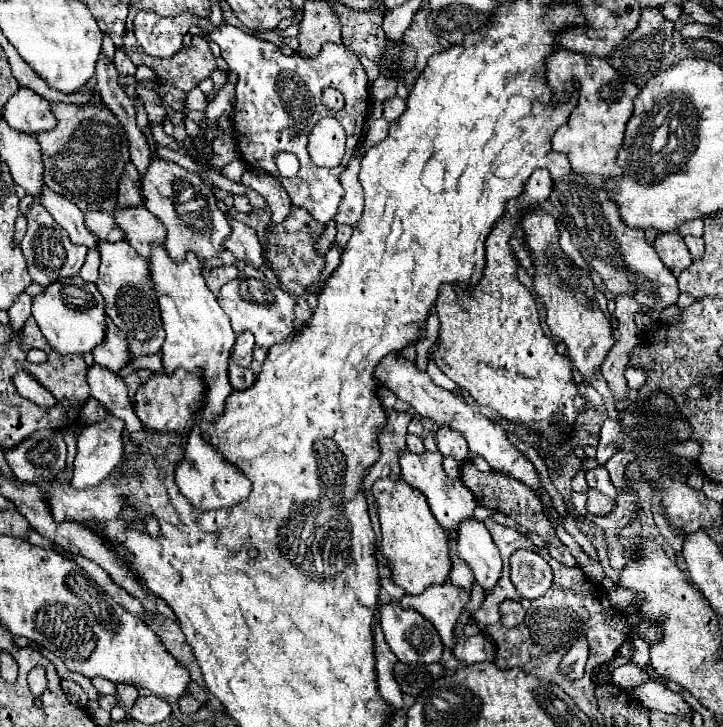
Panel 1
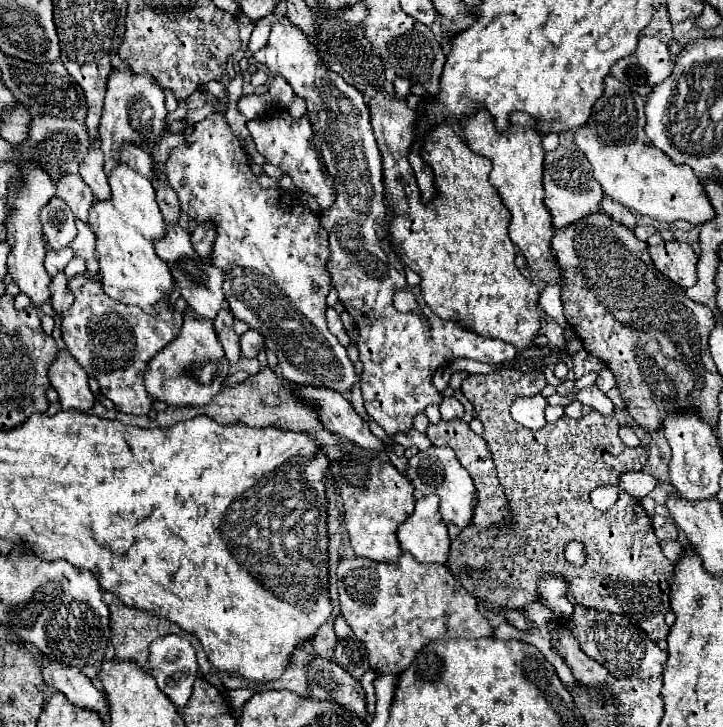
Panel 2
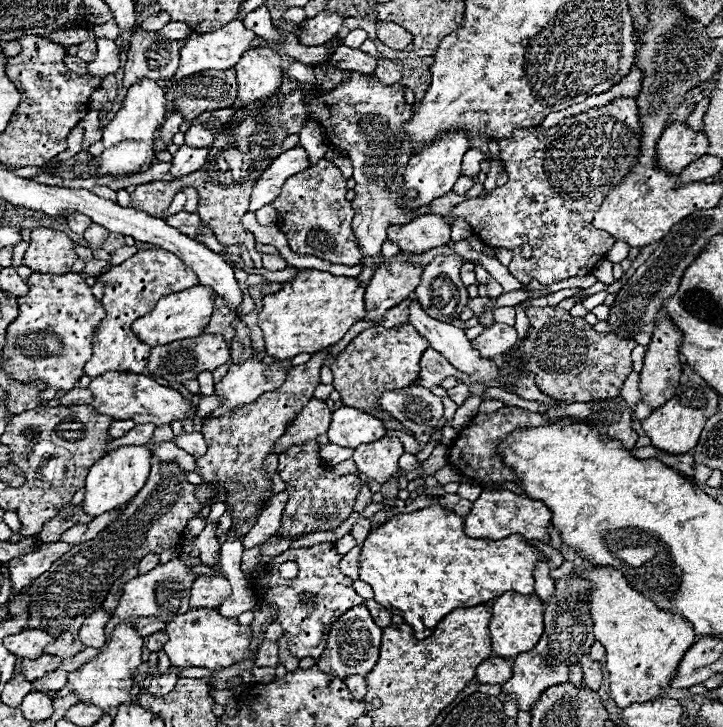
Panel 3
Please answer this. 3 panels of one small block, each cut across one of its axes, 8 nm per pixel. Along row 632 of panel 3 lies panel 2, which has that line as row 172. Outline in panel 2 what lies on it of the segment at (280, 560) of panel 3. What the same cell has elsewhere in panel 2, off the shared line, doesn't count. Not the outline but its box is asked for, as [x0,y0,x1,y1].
[248,110,336,210]

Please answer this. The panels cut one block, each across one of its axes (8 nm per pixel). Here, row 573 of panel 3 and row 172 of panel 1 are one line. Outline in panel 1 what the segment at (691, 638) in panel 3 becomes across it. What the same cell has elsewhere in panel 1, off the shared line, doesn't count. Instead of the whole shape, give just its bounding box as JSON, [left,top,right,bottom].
[544,48,638,178]

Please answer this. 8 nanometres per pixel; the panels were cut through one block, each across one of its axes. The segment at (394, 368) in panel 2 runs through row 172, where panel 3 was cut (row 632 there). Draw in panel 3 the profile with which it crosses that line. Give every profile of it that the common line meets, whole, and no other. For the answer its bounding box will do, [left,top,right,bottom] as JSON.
[318,604,382,678]

